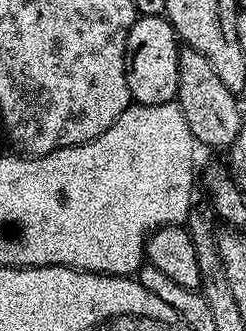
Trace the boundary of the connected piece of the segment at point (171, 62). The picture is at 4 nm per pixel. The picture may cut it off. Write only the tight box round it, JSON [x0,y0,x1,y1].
[126,16,181,104]

